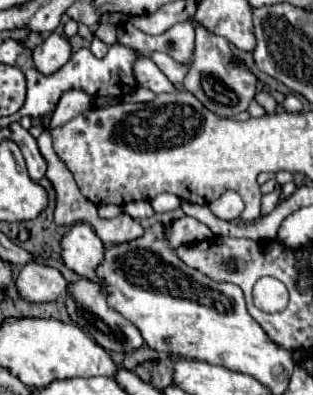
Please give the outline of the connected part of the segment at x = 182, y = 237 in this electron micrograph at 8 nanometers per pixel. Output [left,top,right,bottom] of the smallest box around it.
[167,216,213,248]

